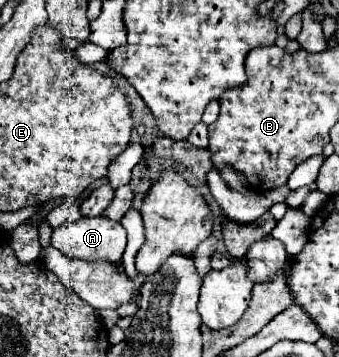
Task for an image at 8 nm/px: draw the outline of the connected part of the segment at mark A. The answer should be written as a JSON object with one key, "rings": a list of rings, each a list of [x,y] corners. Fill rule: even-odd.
{"rings":[[[78,218],[74,222],[66,222],[52,232],[52,246],[62,250],[64,254],[80,260],[108,260],[120,262],[126,248],[126,230],[120,222],[110,218]]]}

